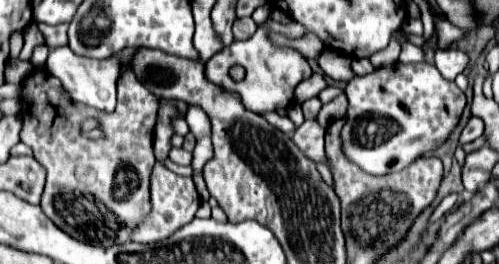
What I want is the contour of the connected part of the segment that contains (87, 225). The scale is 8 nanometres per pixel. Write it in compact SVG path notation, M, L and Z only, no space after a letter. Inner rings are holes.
M126 68L118 80L118 106L112 114L96 112L88 106L72 102L66 96L62 84L44 70L34 70L34 74L28 74L22 86L24 86L22 94L24 128L20 138L26 146L34 150L34 158L48 170L46 188L40 200L40 208L44 210L44 214L60 230L64 230L68 236L80 242L90 242L96 246L114 246L130 242L136 226L150 214L150 174L156 162L152 152L152 132L156 124L158 98L152 96L136 80L130 68ZM88 116L94 116L102 122L102 130L106 132L104 140L90 140L80 134L78 126Z

